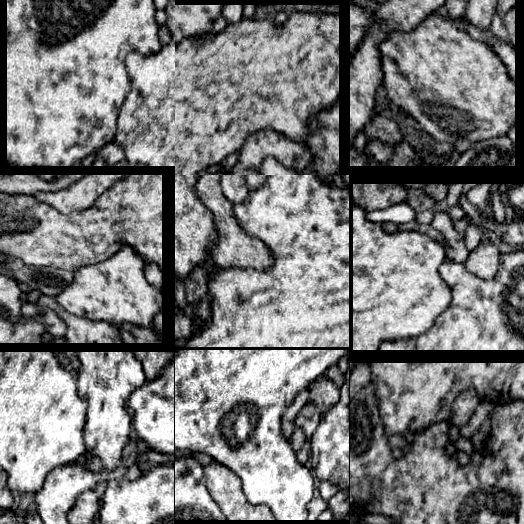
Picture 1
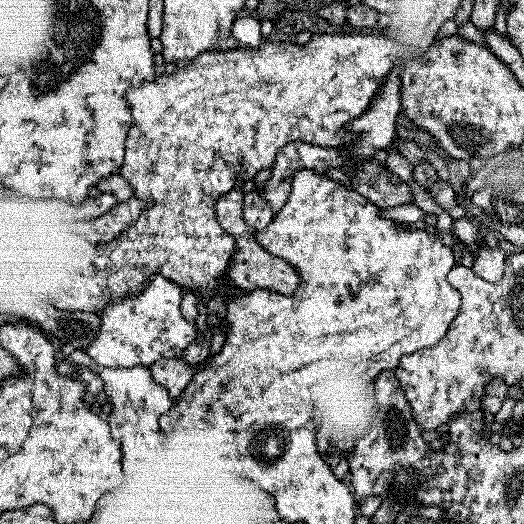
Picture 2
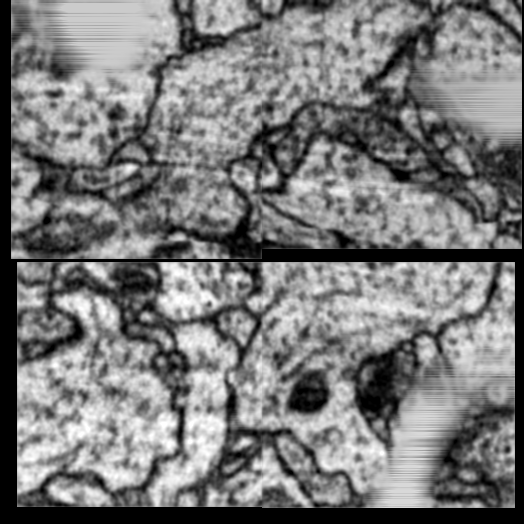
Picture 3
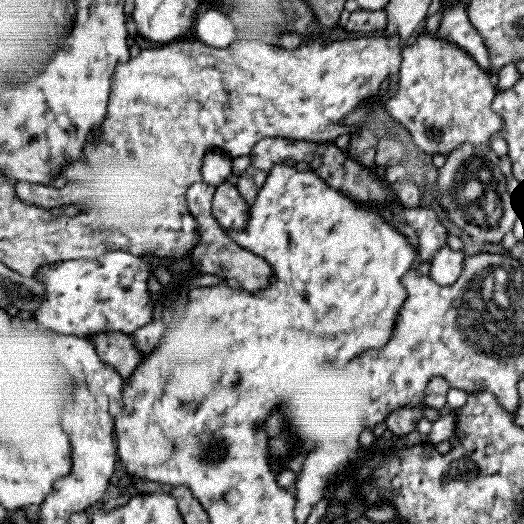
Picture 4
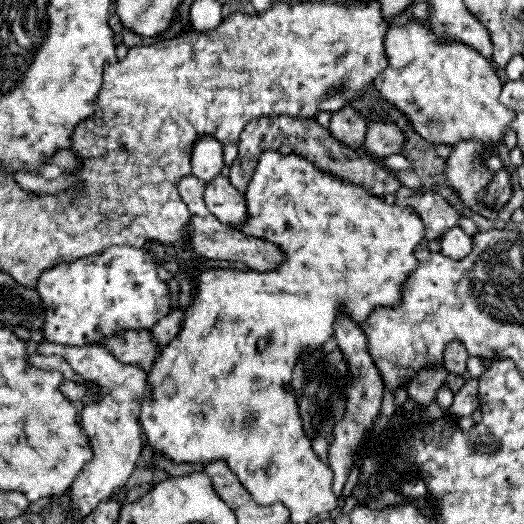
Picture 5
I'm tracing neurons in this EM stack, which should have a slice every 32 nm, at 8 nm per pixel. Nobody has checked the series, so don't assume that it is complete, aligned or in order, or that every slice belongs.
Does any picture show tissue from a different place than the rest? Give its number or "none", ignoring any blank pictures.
none

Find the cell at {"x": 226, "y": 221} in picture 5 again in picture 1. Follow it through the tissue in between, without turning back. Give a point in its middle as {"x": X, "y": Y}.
{"x": 234, "y": 186}

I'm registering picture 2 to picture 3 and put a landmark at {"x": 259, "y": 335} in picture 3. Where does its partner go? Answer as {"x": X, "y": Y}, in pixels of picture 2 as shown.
{"x": 192, "y": 386}

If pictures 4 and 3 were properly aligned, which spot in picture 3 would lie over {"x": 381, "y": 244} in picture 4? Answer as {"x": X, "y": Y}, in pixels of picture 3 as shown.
{"x": 444, "y": 210}

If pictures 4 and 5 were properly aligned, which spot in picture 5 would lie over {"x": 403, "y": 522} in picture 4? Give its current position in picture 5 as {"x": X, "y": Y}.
{"x": 429, "y": 497}

